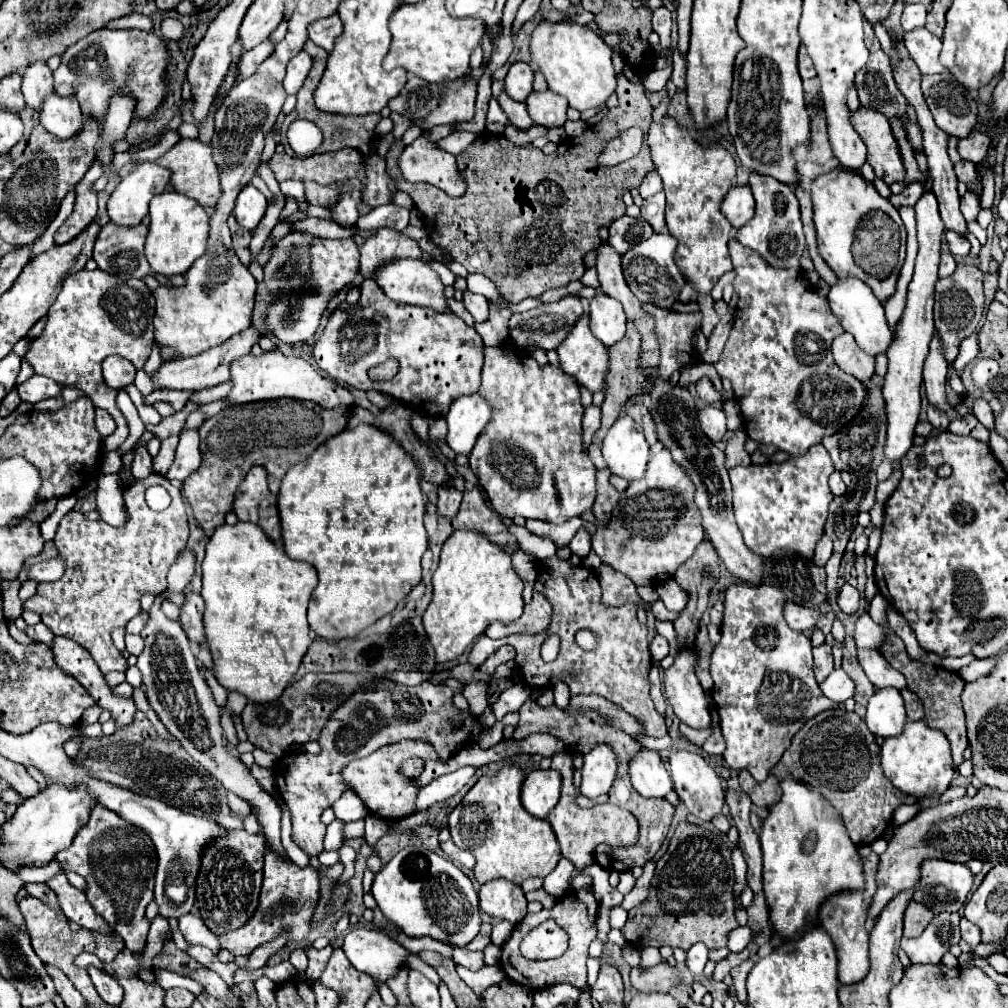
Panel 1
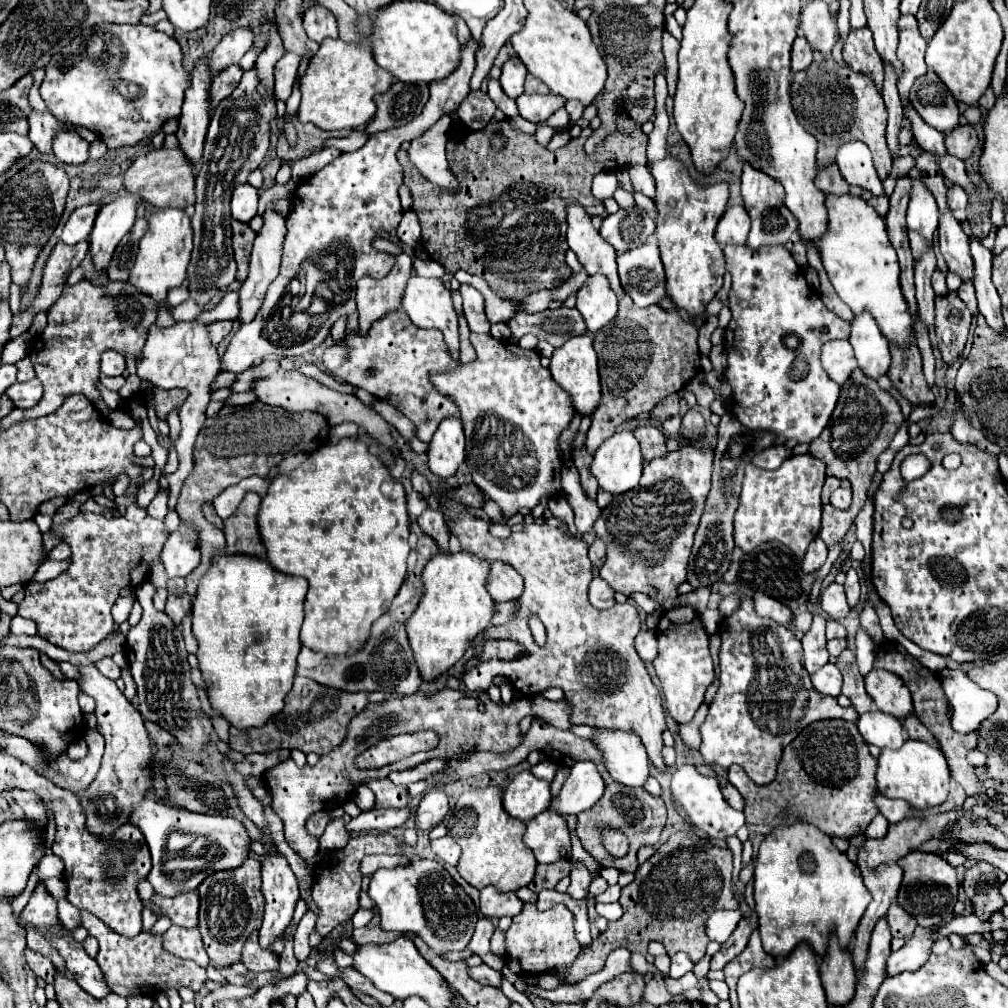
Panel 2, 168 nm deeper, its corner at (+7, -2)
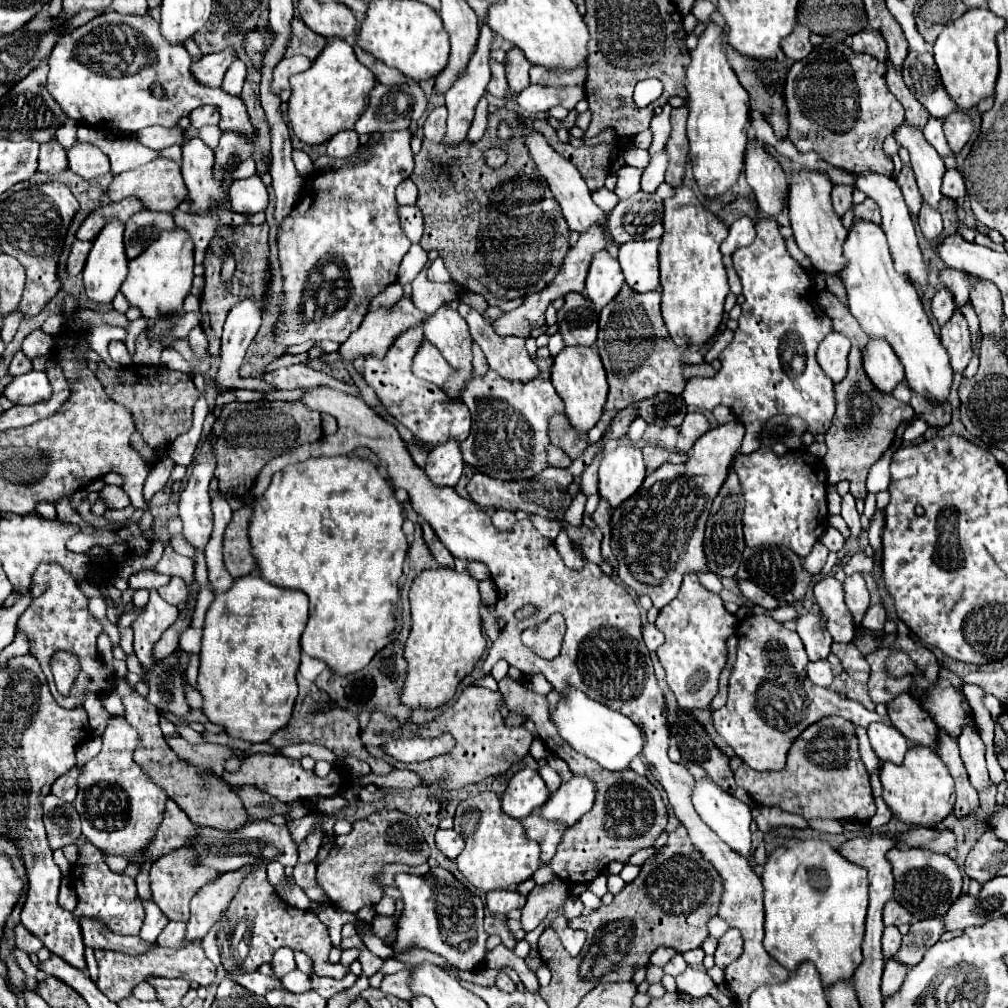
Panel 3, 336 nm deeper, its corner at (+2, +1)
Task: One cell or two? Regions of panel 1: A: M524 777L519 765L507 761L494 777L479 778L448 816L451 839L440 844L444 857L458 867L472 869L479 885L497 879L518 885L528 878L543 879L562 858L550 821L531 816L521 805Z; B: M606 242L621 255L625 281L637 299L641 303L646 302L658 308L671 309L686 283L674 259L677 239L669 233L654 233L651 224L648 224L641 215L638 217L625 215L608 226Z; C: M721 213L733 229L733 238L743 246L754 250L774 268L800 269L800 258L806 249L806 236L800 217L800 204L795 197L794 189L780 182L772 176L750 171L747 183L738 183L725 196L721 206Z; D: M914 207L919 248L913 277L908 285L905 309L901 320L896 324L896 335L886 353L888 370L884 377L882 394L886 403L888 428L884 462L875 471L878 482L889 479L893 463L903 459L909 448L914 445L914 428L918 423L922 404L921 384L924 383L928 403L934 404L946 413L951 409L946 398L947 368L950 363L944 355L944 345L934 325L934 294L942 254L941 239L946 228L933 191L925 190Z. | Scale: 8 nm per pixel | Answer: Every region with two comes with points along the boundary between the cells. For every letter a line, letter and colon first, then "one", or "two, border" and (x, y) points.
A: two, border (451, 838), (457, 845), (465, 848), (472, 854), (475, 859), (473, 868)
B: two, border (654, 233), (636, 243), (621, 255)
C: two, border (747, 183), (755, 203), (754, 215), (747, 223), (733, 230)
D: two, border (935, 329), (923, 362), (923, 382)

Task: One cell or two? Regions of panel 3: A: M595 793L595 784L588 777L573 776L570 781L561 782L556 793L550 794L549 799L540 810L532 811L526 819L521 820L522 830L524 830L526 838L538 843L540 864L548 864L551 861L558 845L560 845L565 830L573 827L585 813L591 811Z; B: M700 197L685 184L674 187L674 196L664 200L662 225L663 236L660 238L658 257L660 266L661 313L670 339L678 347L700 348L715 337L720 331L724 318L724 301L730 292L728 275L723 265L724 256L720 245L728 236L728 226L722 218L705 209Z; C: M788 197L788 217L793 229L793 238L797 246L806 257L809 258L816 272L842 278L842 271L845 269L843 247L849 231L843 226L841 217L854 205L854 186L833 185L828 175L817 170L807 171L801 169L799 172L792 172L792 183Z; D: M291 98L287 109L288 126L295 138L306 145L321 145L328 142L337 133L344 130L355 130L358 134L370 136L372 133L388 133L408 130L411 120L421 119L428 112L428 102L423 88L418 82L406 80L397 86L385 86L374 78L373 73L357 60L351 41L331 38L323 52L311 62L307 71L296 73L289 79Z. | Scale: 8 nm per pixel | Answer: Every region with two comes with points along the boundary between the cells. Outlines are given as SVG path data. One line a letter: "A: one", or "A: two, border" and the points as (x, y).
A: two, border (540, 810), (538, 814), (543, 819), (557, 822), (565, 829)
B: one
C: two, border (834, 185), (830, 193), (831, 204), (833, 210), (840, 217)
D: two, border (377, 82), (368, 92), (368, 103), (356, 121), (354, 129)

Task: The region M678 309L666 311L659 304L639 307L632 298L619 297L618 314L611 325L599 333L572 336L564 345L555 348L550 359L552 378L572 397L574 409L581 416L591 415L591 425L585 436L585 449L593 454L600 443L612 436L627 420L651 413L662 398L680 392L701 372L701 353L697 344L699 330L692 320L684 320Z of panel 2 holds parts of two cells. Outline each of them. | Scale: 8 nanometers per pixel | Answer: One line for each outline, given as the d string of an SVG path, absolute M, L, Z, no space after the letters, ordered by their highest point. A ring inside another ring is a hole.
M619 297L618 314L611 325L593 335L594 350L598 355L601 383L601 399L591 415L591 425L585 436L585 449L593 454L600 443L612 436L627 420L632 420L643 413L651 413L662 398L680 392L701 372L701 353L697 344L699 330L692 320L684 320L678 309L666 311L659 304L639 307L632 298Z
M591 333L572 336L564 345L555 348L550 359L552 378L563 390L572 397L574 409L581 416L592 415L601 399L601 383L598 365L598 355L594 350Z

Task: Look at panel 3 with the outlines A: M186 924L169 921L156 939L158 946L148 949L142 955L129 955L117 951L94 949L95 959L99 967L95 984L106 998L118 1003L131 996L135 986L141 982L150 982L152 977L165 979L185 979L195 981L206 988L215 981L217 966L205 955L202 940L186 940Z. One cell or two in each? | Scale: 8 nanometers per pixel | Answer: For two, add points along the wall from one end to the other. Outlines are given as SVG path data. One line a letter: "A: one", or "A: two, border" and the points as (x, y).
A: two, border (158, 946), (177, 948), (190, 943), (201, 946)

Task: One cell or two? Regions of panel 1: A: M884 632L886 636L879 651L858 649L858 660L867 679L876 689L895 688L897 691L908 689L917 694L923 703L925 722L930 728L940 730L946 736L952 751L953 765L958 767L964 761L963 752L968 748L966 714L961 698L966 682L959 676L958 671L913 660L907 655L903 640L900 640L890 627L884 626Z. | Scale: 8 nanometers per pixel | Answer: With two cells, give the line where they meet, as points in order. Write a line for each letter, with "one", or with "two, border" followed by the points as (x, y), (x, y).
A: two, border (880, 650), (882, 656), (904, 677), (908, 688)

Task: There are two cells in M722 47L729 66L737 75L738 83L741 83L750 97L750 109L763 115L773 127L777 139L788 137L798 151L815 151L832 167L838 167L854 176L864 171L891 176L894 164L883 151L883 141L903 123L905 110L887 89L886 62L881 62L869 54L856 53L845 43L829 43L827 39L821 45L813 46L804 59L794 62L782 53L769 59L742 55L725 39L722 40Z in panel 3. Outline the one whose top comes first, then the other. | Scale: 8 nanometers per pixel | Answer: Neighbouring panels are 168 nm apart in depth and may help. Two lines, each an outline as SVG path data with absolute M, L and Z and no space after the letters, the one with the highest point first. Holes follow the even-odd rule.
M725 39L722 40L722 47L729 66L733 69L734 74L737 75L738 83L741 83L744 91L750 97L750 109L757 110L763 115L764 119L769 122L769 125L773 127L777 139L786 139L788 137L789 121L784 89L792 60L785 57L782 53L778 53L777 56L769 59L759 59L753 58L753 56L742 55L740 51L731 47Z
M826 39L821 43L821 45L813 46L809 55L806 55L804 59L799 59L799 61L794 61L790 65L786 82L785 82L785 104L788 110L788 138L791 143L797 147L798 151L815 151L821 156L824 161L826 161L832 167L838 167L843 171L852 173L854 176L860 175L864 171L872 171L872 173L877 173L878 175L891 176L891 172L894 170L893 162L883 151L883 141L885 138L892 133L894 133L895 128L897 128L903 120L905 120L905 110L901 106L894 95L890 94L889 89L887 89L885 83L885 72L886 72L886 62L881 62L881 60L873 58L873 56L865 53L856 53L851 47L845 45L845 43L835 41L835 43L829 43Z

